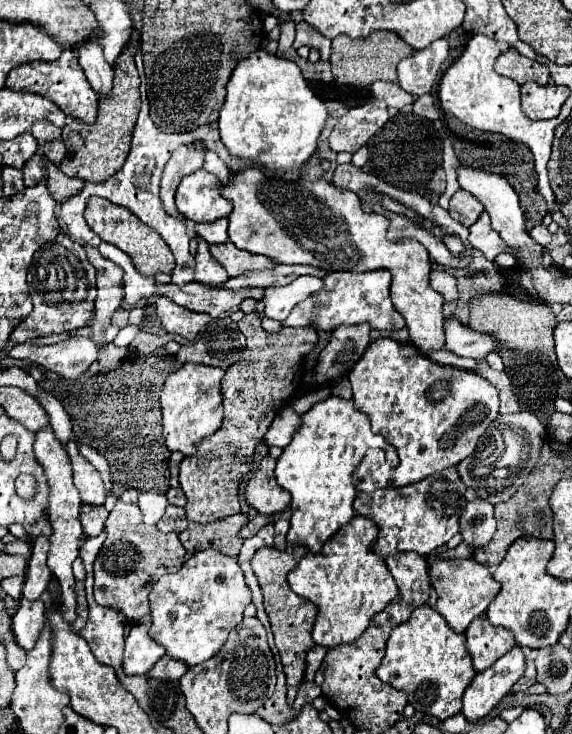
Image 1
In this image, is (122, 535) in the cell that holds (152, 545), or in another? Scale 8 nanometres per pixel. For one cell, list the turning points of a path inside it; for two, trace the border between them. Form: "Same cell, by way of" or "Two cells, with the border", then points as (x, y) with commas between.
Same cell, by way of (137, 539)

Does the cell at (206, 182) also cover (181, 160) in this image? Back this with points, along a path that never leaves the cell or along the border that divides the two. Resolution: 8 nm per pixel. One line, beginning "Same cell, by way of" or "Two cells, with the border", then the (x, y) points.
Two cells, with the border (187, 220), (176, 207), (176, 191), (180, 181), (186, 175), (203, 168)

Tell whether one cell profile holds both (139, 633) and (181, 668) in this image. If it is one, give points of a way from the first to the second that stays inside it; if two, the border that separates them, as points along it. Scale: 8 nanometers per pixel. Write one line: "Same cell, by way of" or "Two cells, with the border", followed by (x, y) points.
Two cells, with the border (145, 677), (146, 673), (148, 673), (148, 671), (163, 656), (165, 656)

